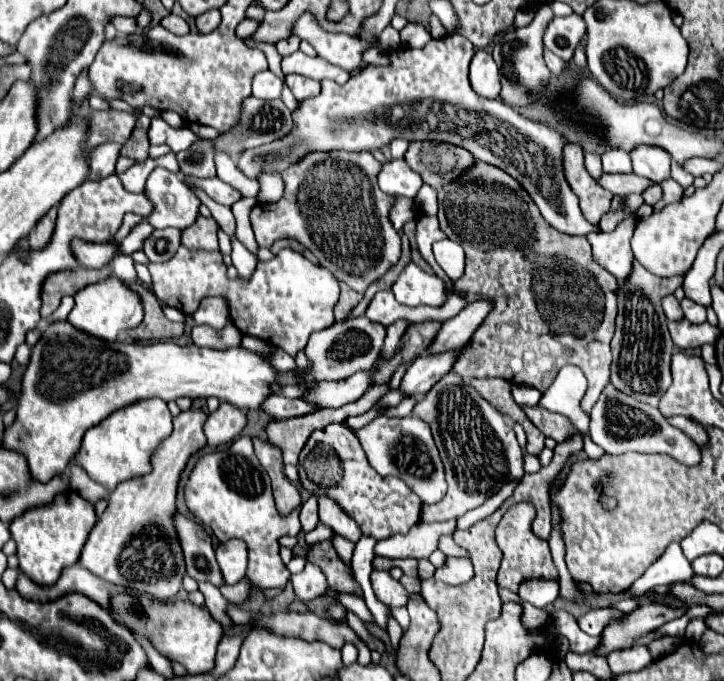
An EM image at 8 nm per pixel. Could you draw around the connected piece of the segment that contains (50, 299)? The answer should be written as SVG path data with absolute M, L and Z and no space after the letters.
M111 265L103 269L81 269L81 271L59 271L57 275L49 275L45 281L45 291L43 291L43 307L41 307L41 317L47 319L57 307L61 297L65 295L75 295L79 289L105 281L113 275Z

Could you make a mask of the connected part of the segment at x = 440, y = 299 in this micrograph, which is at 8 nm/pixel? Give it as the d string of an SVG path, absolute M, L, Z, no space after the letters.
M409 263L399 279L393 283L393 293L399 303L405 305L433 305L441 307L447 299L445 283L437 275L429 275L415 263Z

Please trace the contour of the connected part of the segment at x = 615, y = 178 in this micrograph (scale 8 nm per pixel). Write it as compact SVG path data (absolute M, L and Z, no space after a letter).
M603 173L603 177L599 179L599 183L615 193L615 195L629 195L629 193L643 193L647 187L655 185L651 179L641 179L635 173L623 173L623 175L609 175Z

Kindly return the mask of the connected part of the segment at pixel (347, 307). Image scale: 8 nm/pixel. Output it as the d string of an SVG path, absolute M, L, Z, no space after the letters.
M339 283L339 287L341 287L341 295L339 295L339 301L337 301L337 305L335 305L335 319L337 319L337 321L345 319L347 313L363 299L361 293L349 289L345 283Z

